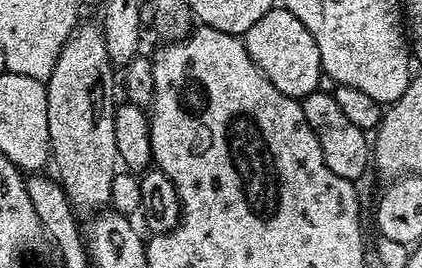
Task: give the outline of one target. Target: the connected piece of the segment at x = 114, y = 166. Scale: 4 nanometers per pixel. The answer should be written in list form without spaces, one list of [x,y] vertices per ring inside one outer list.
[[[79,22],[70,39],[60,51],[60,57],[49,79],[45,80],[48,97],[48,137],[52,167],[58,170],[57,182],[61,183],[64,193],[70,198],[75,212],[94,211],[98,213],[110,202],[112,181],[120,167],[116,149],[116,121],[114,120],[114,87],[116,91],[116,68],[110,62],[108,49],[104,45],[104,33],[97,22]]]

